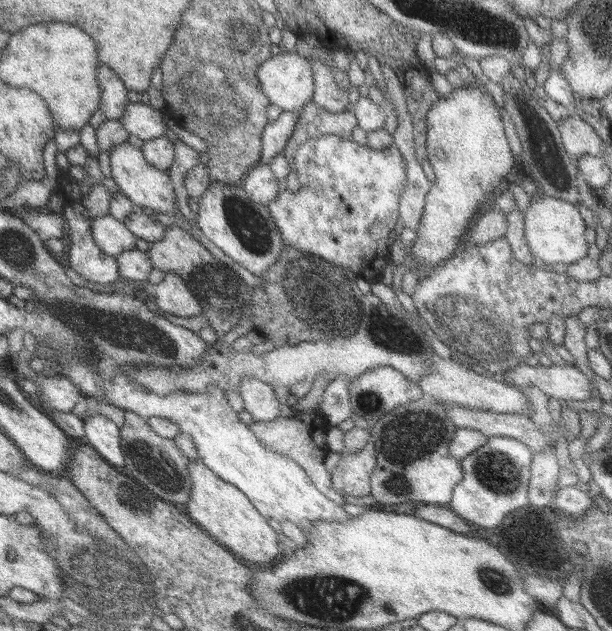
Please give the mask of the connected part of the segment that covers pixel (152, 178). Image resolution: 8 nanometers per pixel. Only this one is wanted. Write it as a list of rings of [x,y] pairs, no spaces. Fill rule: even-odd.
[[[119,142],[109,149],[109,166],[113,182],[117,184],[119,192],[128,198],[135,206],[135,209],[149,208],[154,213],[169,214],[175,212],[175,196],[177,192],[173,190],[173,183],[169,179],[166,171],[149,166],[145,162],[140,148],[134,147],[124,142]]]

